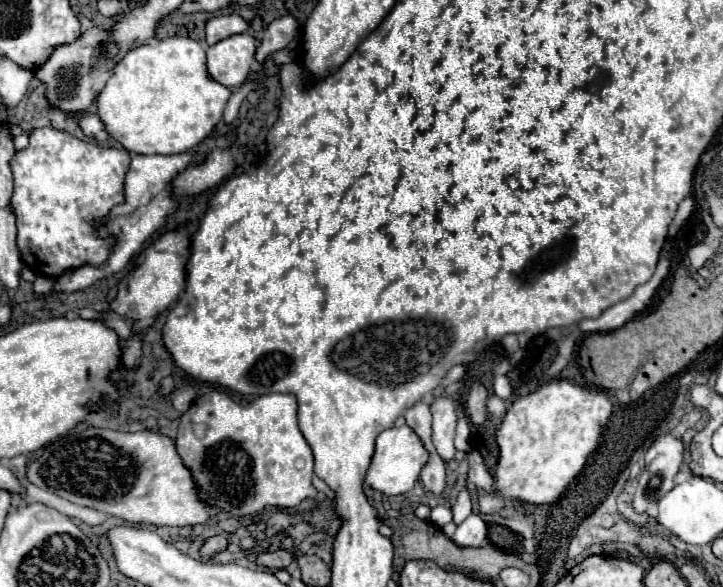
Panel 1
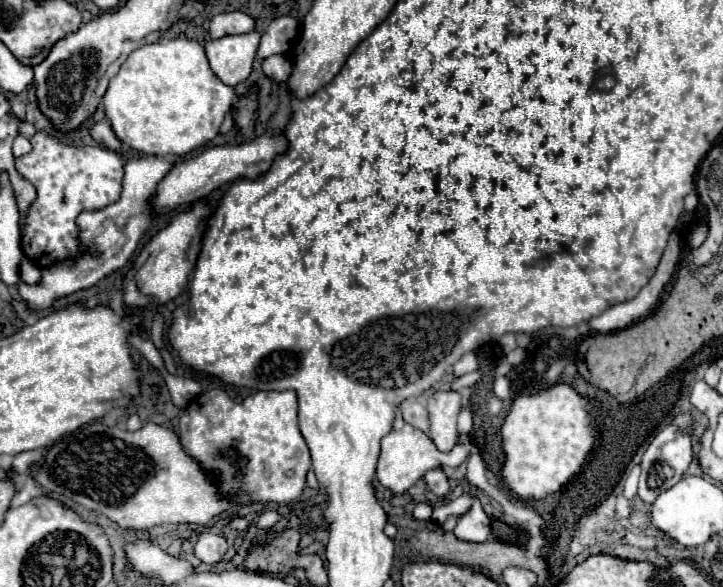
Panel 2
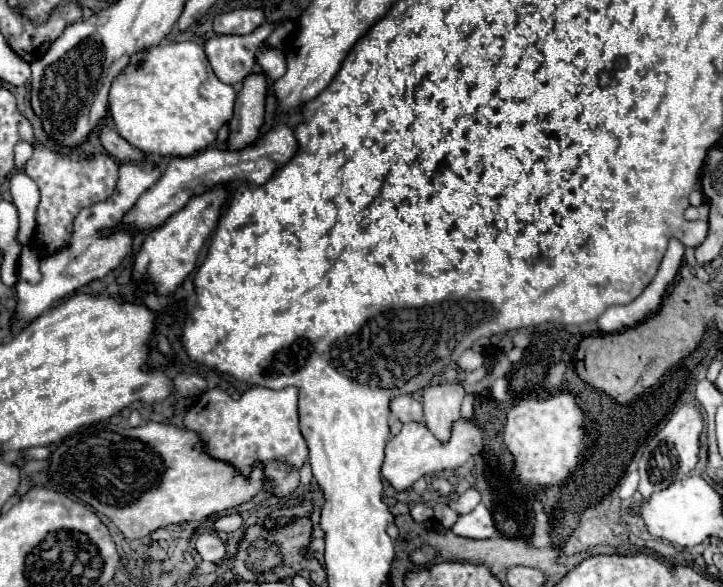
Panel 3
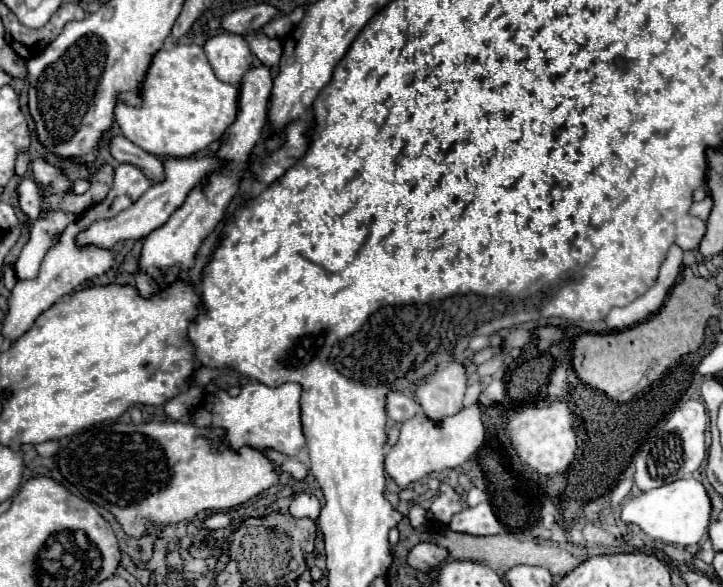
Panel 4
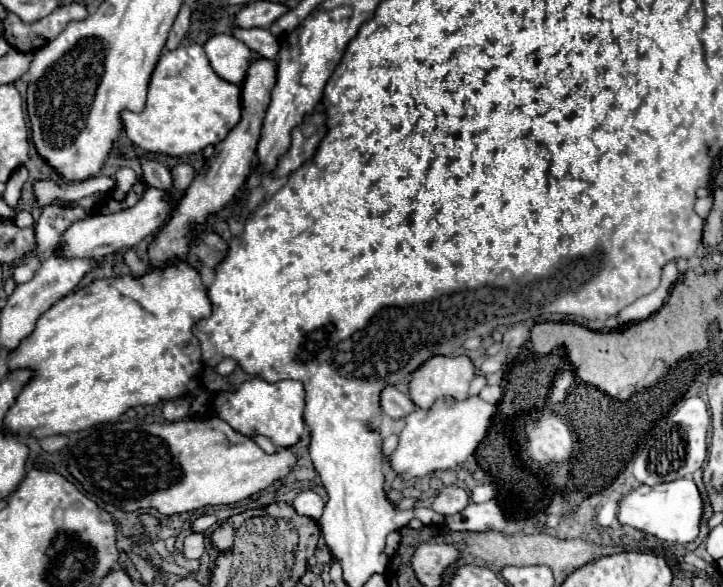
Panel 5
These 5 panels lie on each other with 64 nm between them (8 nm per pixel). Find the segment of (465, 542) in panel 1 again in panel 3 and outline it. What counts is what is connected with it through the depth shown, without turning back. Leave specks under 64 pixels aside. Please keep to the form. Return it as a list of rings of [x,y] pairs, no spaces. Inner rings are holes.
[[[478,504],[468,514],[460,514],[458,520],[456,520],[456,524],[452,526],[452,532],[456,532],[458,536],[476,538],[476,540],[496,538],[500,534],[500,530],[494,524],[492,512],[484,504]]]

